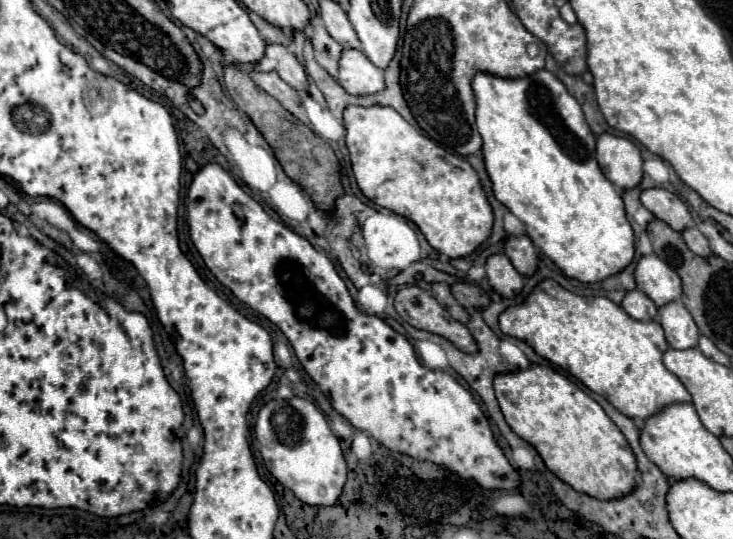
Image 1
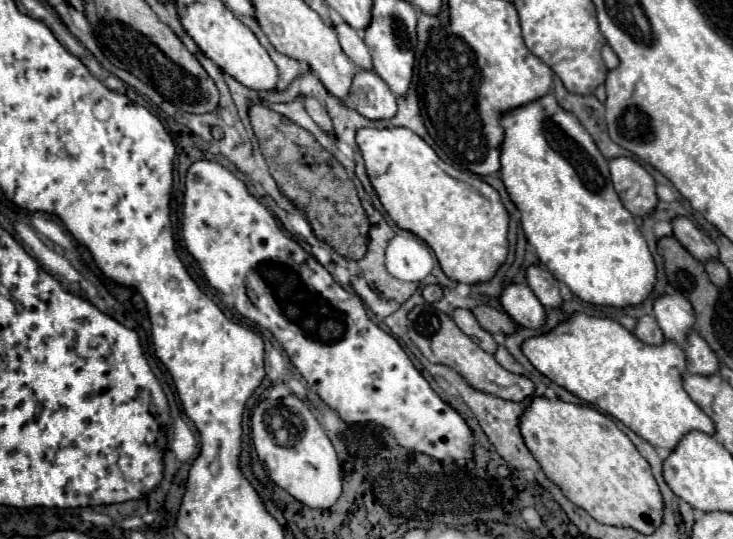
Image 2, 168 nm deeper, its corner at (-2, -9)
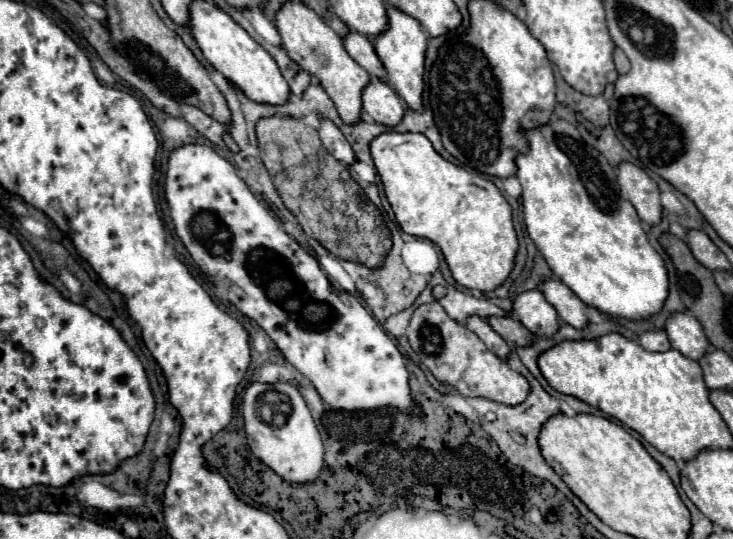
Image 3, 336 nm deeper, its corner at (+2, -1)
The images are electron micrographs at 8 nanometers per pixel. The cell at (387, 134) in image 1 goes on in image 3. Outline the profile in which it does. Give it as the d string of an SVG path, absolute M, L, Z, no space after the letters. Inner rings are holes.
M382 132L370 142L370 156L384 184L386 198L394 210L394 216L402 230L412 236L422 236L432 240L444 254L444 260L454 276L454 280L464 288L474 288L480 292L494 290L500 286L512 266L518 250L516 232L512 226L512 210L504 200L500 190L476 172L468 172L448 160L444 160L430 144L424 134L414 132Z

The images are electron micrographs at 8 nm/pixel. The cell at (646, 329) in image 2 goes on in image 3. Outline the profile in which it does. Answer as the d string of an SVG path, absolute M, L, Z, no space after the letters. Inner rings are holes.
M654 328L654 330L646 330L640 334L638 338L640 346L650 350L650 352L662 352L662 350L668 350L670 348L670 342L668 342L668 336L662 328Z

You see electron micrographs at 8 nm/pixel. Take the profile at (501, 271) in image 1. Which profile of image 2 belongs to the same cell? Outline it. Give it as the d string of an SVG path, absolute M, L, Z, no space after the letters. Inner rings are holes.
M512 284L500 296L502 308L518 326L538 330L546 324L546 310L526 284Z

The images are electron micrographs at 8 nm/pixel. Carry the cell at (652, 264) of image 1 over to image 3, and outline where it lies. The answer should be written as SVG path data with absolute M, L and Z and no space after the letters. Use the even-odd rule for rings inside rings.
M674 312L666 320L666 334L670 344L692 360L698 360L710 346L700 322L688 312Z

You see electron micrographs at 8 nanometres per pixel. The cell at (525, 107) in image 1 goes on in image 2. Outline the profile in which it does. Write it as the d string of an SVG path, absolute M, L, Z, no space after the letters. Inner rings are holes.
M552 94L510 110L502 116L502 126L506 130L500 156L502 182L522 212L522 230L536 248L542 266L588 304L614 308L640 306L654 292L656 264L636 218L622 206L614 192L608 162L596 148L592 136L574 114L558 106Z

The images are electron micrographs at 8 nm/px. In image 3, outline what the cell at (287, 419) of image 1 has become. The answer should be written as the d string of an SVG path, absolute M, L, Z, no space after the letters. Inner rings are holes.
M250 384L244 394L242 414L246 440L252 454L260 458L268 468L272 468L280 478L292 484L310 484L320 478L324 466L322 438L302 394L294 384Z

